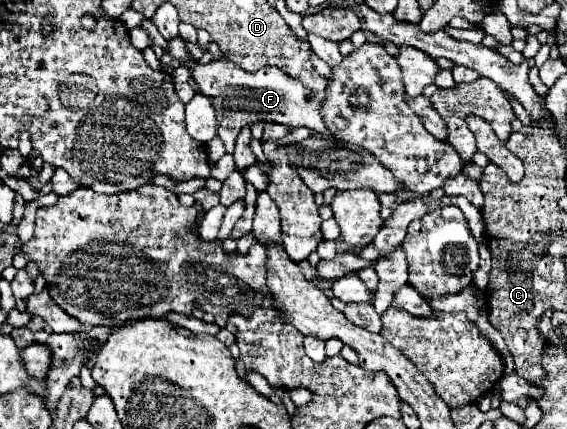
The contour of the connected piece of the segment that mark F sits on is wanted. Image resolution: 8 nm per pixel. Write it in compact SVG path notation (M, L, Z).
M181 35L169 41L169 55L179 61L179 65L185 65L191 69L191 75L197 83L199 93L211 99L215 111L217 111L217 121L219 127L225 127L229 131L217 131L221 141L225 143L225 151L233 153L235 139L241 131L241 127L255 123L255 121L273 121L273 123L283 123L291 129L295 127L309 127L315 133L329 133L323 125L323 119L319 115L319 103L325 97L323 93L313 93L307 91L303 83L287 75L285 71L277 67L265 67L255 73L245 73L239 69L235 63L231 63L227 57L209 61L209 63L199 63L191 51L187 49L189 41L185 41Z

